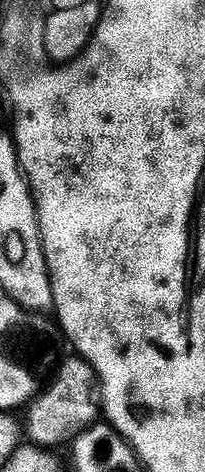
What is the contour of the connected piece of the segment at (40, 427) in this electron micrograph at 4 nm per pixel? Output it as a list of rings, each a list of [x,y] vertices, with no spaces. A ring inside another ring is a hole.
[[[80,357],[72,358],[56,368],[55,374],[48,380],[47,386],[28,404],[27,410],[24,412],[24,414],[26,413],[25,423],[23,419],[24,438],[26,435],[29,438],[26,440],[30,444],[42,449],[54,449],[53,447],[63,439],[70,440],[83,429],[98,422],[99,419],[98,377],[88,361]]]

